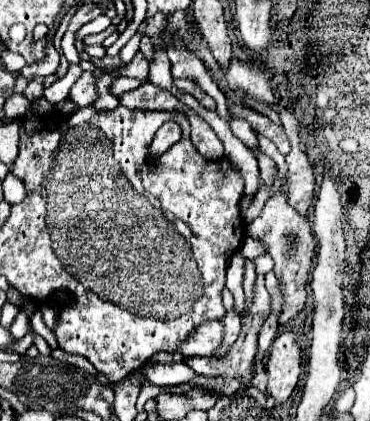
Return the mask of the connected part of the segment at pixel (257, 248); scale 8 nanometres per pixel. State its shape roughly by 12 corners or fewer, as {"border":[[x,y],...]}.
{"border":[[245,239],[241,253],[255,259],[265,247],[255,239]]}

